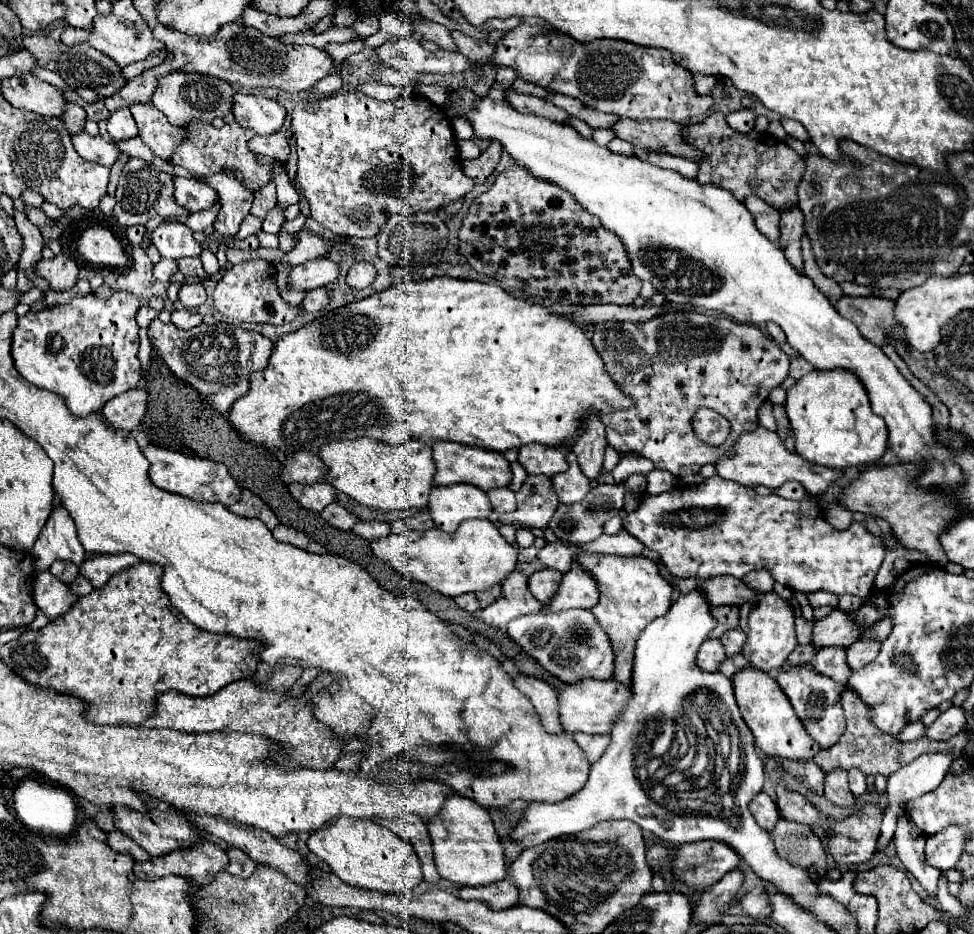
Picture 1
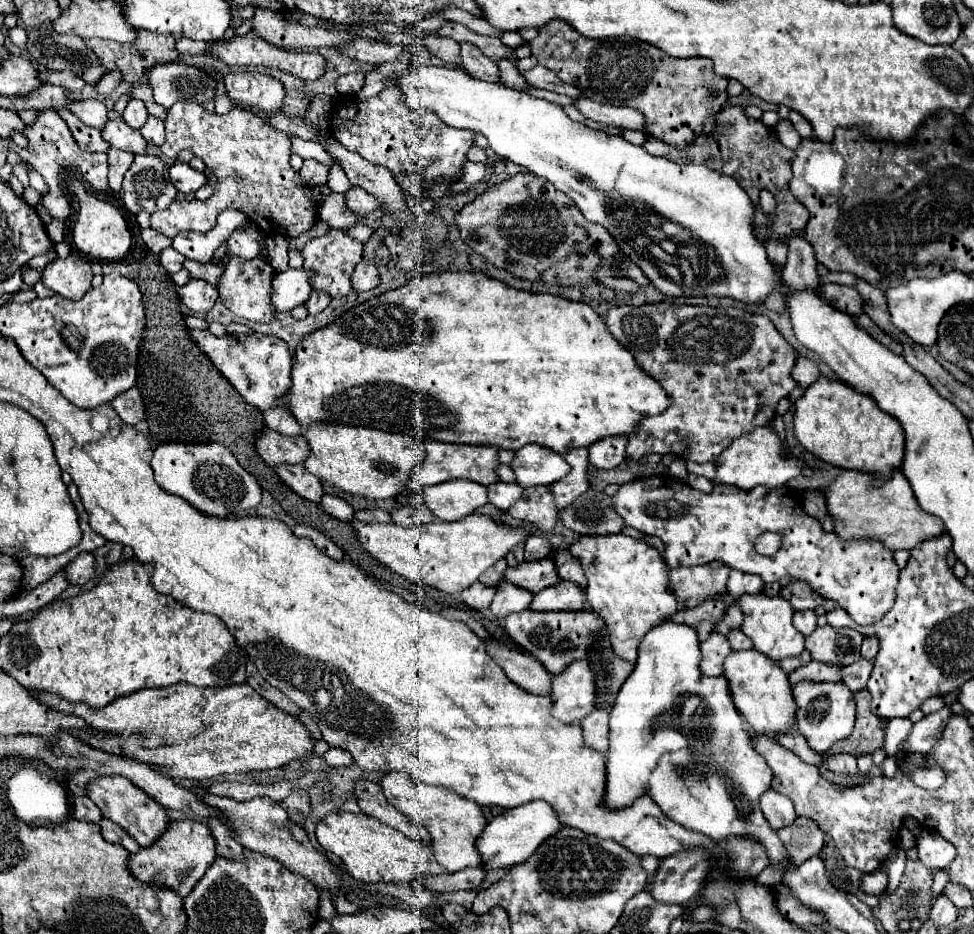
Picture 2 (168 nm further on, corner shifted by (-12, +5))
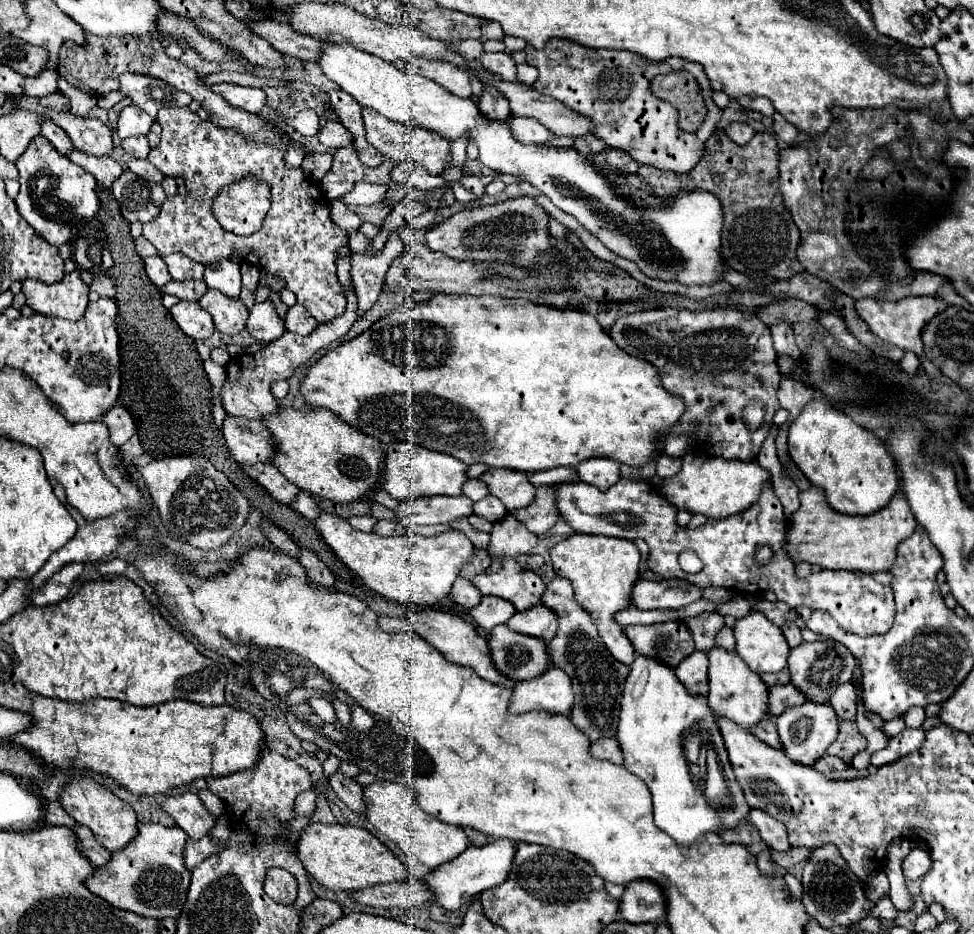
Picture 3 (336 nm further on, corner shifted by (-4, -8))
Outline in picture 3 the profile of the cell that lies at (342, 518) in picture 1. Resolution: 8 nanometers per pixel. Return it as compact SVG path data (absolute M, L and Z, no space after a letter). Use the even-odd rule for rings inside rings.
M300 492L300 496L298 496L298 500L294 502L294 506L292 506L296 512L300 512L304 518L308 518L310 522L316 522L318 520L318 516L320 516L320 508L314 504L314 500L312 500L312 496L308 494L308 492Z

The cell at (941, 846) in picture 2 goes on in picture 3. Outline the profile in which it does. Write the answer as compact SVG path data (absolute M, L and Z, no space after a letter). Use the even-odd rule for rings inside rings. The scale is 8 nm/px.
M912 848L910 854L906 856L902 868L904 868L904 876L908 880L920 880L930 872L932 856L926 848Z

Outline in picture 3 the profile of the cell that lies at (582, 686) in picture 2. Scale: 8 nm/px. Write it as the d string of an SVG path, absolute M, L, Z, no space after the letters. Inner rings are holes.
M550 666L542 676L516 684L508 710L512 714L544 712L570 716L572 706L574 690L570 684L570 676L566 676L562 668Z

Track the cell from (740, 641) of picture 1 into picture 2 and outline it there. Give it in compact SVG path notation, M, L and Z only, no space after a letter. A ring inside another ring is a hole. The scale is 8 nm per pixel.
M732 603L730 607L726 607L726 619L722 619L722 623L718 623L718 627L714 627L714 631L722 633L722 635L728 635L732 629L738 629L742 625L742 611L736 603Z

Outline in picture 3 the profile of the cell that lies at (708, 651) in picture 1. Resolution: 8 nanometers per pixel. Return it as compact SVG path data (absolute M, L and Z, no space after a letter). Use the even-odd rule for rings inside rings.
M702 650L692 652L682 664L676 666L676 676L686 684L688 692L692 694L706 694L708 692L708 654Z

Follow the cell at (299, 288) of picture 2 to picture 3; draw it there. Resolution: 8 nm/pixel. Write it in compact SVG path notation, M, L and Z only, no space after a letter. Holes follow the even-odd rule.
M264 300L250 308L250 318L246 322L246 330L256 340L262 340L262 342L274 342L286 332L284 320L278 316L272 300Z

